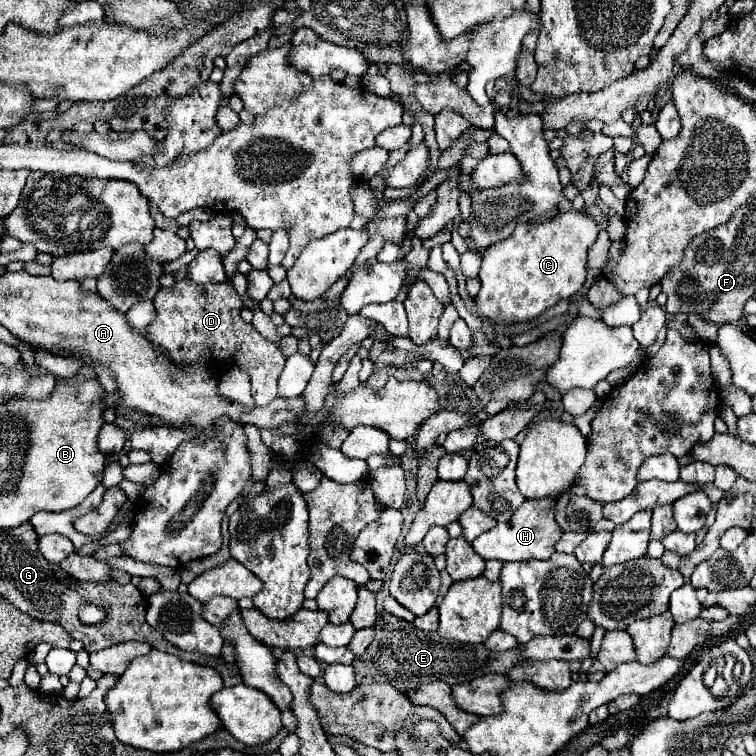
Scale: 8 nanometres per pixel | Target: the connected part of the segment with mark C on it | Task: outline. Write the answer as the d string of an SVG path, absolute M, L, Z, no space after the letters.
M564 211L556 217L522 223L514 233L484 251L480 267L480 293L476 297L478 311L488 317L500 317L510 323L526 323L554 307L562 299L574 297L586 279L586 255L596 243L596 221L578 211Z

